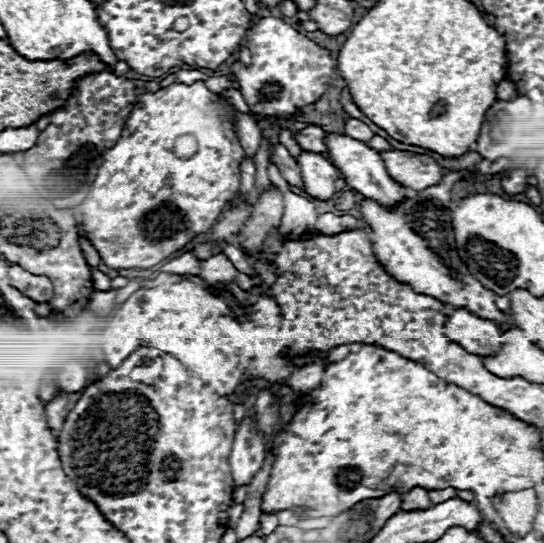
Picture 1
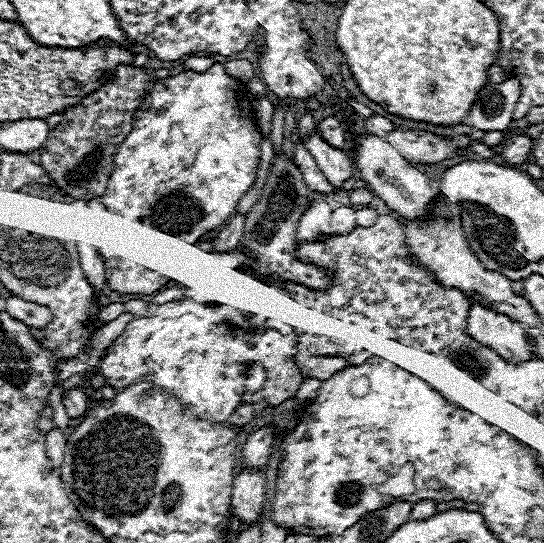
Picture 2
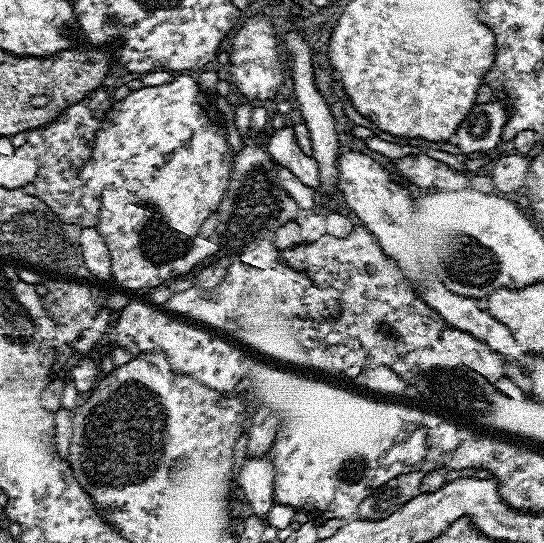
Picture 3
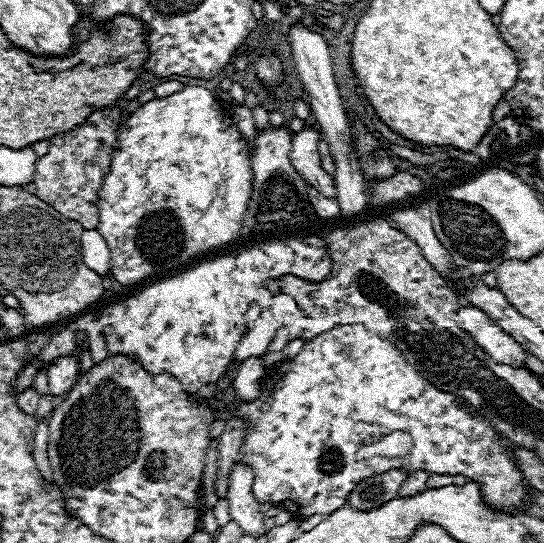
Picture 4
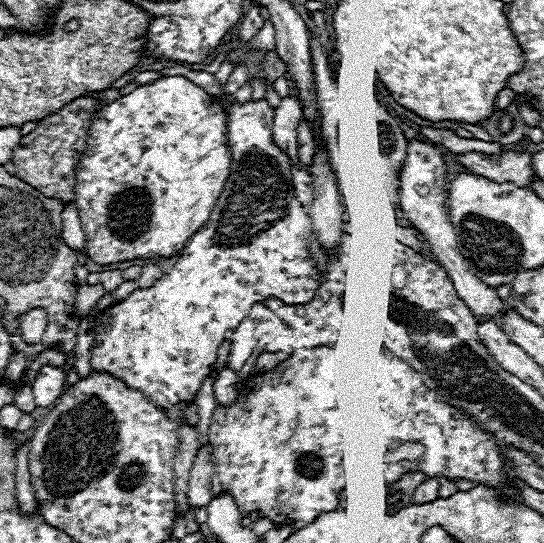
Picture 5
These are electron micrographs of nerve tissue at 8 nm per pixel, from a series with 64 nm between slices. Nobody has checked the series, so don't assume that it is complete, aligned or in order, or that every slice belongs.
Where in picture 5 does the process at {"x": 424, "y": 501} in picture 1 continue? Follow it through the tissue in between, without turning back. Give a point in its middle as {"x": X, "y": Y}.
{"x": 429, "y": 491}

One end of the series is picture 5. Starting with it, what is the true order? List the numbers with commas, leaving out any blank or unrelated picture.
5, 4, 3, 2, 1

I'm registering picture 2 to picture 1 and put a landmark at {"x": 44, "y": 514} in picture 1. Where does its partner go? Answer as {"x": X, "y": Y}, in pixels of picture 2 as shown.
{"x": 49, "y": 533}

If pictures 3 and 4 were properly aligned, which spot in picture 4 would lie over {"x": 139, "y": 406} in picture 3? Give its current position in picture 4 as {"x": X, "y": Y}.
{"x": 119, "y": 403}

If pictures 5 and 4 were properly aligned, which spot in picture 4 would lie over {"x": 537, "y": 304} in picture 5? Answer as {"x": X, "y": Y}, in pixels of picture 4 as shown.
{"x": 523, "y": 292}

